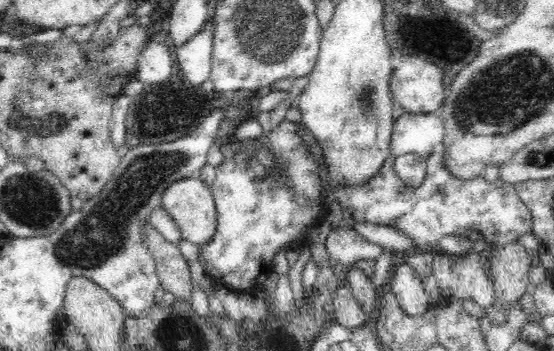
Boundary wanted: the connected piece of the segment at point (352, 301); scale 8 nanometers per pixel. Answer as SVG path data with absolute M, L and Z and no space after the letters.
M350 286L338 287L333 292L333 308L335 320L337 324L344 328L356 328L362 325L368 325L366 322L366 313L362 311L362 307Z

